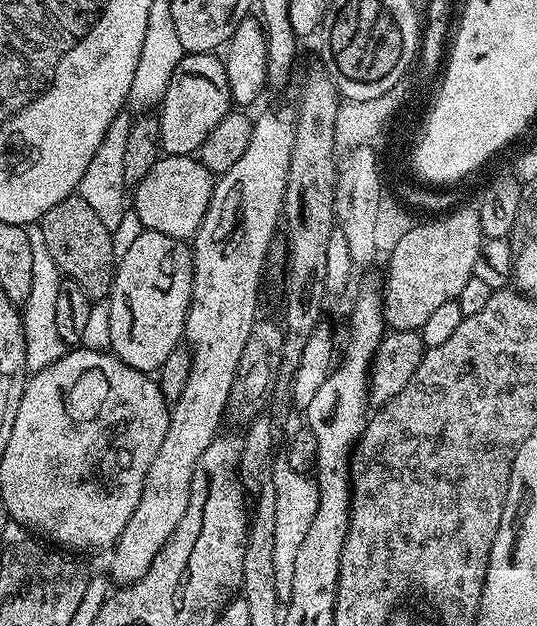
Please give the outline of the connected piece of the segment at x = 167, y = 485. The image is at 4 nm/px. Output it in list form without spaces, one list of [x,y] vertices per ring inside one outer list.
[[[293,108],[274,109],[271,113],[262,113],[256,117],[248,148],[245,149],[244,155],[240,155],[237,163],[232,163],[232,167],[228,167],[228,171],[217,178],[214,194],[210,196],[208,203],[208,211],[192,238],[194,278],[184,334],[185,344],[192,347],[190,374],[184,391],[178,396],[178,400],[173,402],[168,435],[164,443],[160,443],[156,459],[152,459],[152,467],[144,479],[140,503],[136,503],[132,519],[128,519],[120,539],[113,545],[109,554],[109,576],[115,582],[118,580],[119,586],[131,585],[132,582],[141,579],[152,565],[152,559],[156,559],[166,540],[176,531],[180,519],[184,519],[184,510],[188,507],[192,471],[196,471],[196,463],[200,455],[204,455],[210,442],[219,436],[218,424],[223,424],[224,421],[229,391],[232,389],[233,377],[237,373],[237,363],[256,320],[254,312],[258,309],[258,288],[262,285],[262,268],[266,265],[266,255],[270,251],[274,231],[280,227],[284,191],[288,183],[288,167],[292,159],[295,120],[296,113]]]

